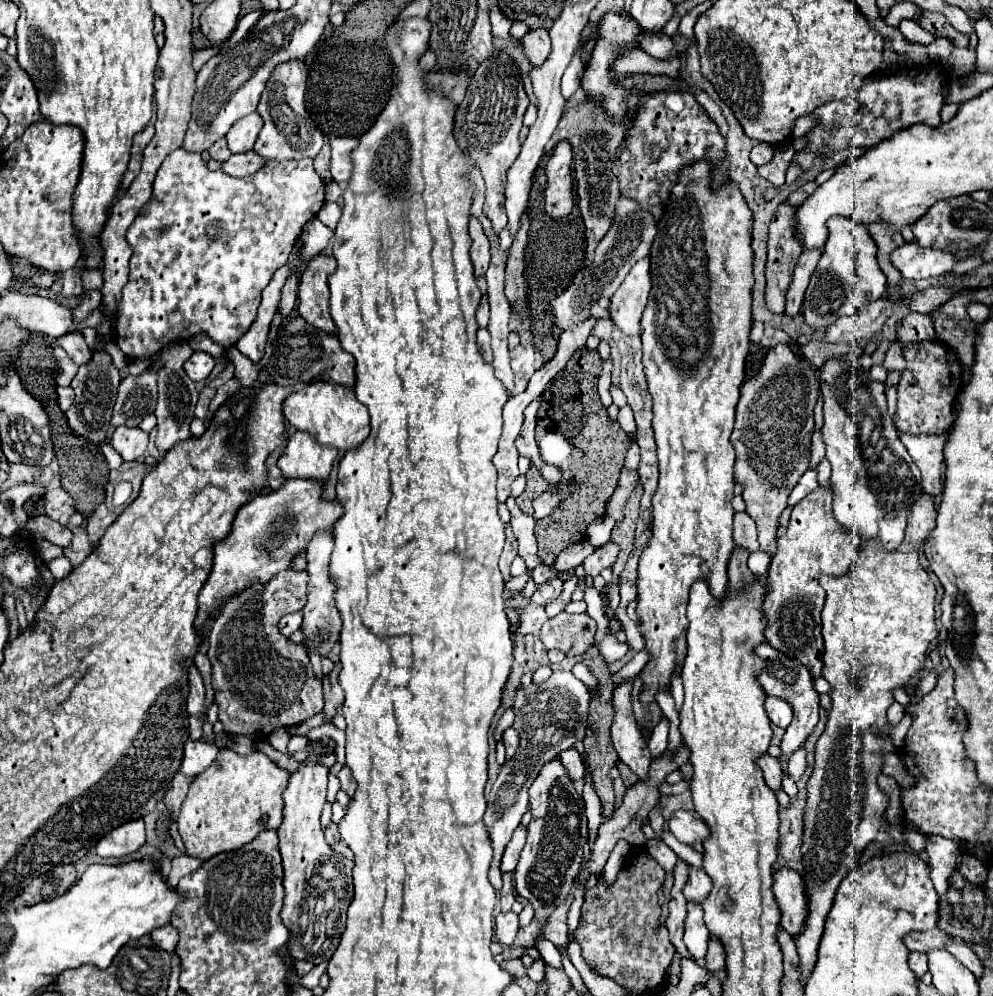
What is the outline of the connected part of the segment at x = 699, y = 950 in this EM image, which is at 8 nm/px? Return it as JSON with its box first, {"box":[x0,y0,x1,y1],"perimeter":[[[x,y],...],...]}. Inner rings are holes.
{"box":[684,902,708,960],"perimeter":[[[688,902],[686,904],[686,920],[684,920],[684,944],[692,952],[696,960],[702,960],[706,956],[708,948],[708,930],[704,926],[704,912],[698,902]]]}

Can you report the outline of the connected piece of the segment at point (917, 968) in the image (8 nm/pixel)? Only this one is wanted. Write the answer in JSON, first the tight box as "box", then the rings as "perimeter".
{"box":[908,952,928,978],"perimeter":[[[910,952],[908,962],[910,962],[912,972],[914,972],[918,978],[920,978],[924,972],[928,972],[928,958],[926,958],[924,952]]]}

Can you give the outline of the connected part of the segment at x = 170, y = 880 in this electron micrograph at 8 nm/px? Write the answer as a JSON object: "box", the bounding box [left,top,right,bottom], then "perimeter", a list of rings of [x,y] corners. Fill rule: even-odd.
{"box":[166,854,202,888],"perimeter":[[[188,854],[176,856],[176,858],[170,862],[170,870],[168,870],[168,874],[166,874],[166,884],[168,884],[170,888],[176,888],[178,880],[180,880],[184,874],[192,872],[194,868],[198,868],[198,866],[202,866],[202,862],[200,862],[200,860],[194,860],[194,858],[188,858]]]}

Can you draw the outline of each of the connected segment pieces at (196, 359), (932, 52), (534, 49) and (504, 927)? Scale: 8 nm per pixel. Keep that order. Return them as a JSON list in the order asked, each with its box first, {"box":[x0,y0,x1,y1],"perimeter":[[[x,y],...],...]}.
[{"box":[184,352,216,382],"perimeter":[[[194,352],[186,360],[184,370],[186,370],[186,374],[188,374],[188,378],[192,382],[204,382],[210,376],[214,364],[216,364],[216,360],[210,354],[206,354],[206,352]]]},{"box":[928,38,954,60],"perimeter":[[[938,38],[938,40],[934,40],[932,44],[928,44],[928,56],[930,56],[932,60],[944,60],[944,58],[950,56],[952,50],[954,50],[954,46],[952,46],[952,42],[946,40],[946,38]]]},{"box":[522,28,550,66],"perimeter":[[[538,28],[538,30],[532,30],[530,34],[526,34],[522,38],[522,44],[524,44],[524,50],[526,50],[526,56],[530,58],[532,66],[542,66],[550,54],[550,36],[546,30]]]},{"box":[494,912,518,946],"perimeter":[[[506,912],[506,914],[498,914],[494,918],[494,936],[500,944],[510,946],[514,942],[514,936],[518,932],[518,918],[514,912]]]}]

